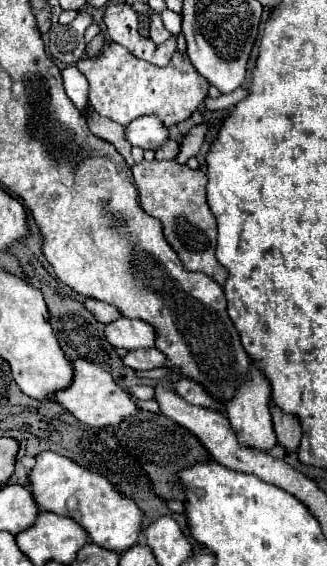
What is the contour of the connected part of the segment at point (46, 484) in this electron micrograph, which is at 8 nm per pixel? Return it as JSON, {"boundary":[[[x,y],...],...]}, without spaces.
{"boundary":[[[40,452],[36,456],[36,466],[32,468],[32,496],[36,504],[48,512],[68,516],[78,522],[94,544],[106,550],[128,550],[138,542],[142,530],[142,510],[138,504],[116,492],[114,486],[98,472],[90,472],[84,466],[78,466],[66,456],[54,452]]]}

